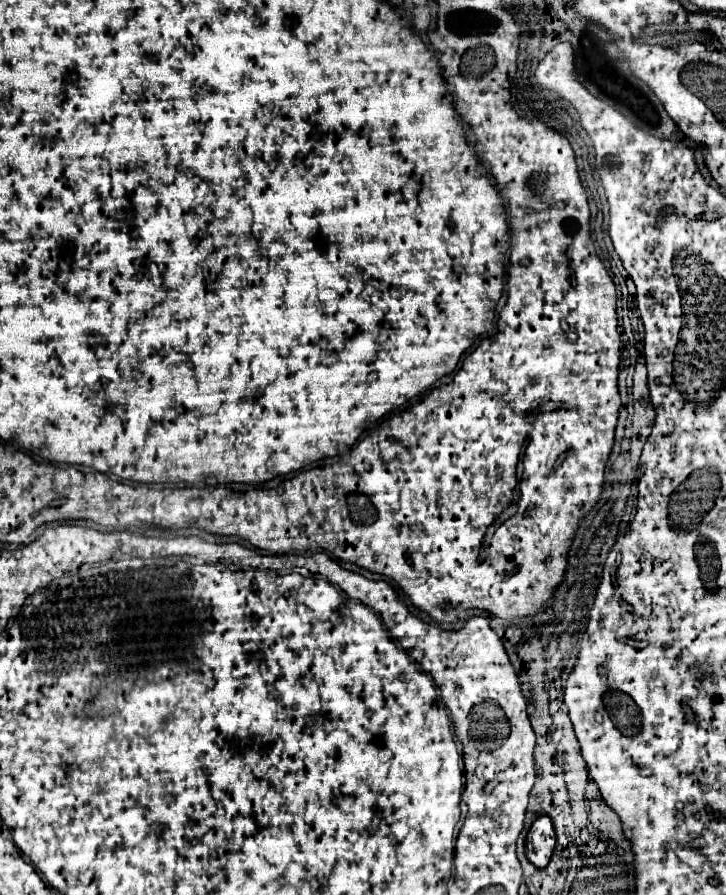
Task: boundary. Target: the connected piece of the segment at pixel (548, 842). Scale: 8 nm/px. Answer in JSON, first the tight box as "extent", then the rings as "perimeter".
{"extent":[527,816,555,868],"perimeter":[[[547,816],[533,822],[527,834],[527,858],[533,866],[545,868],[555,850],[555,828]]]}

